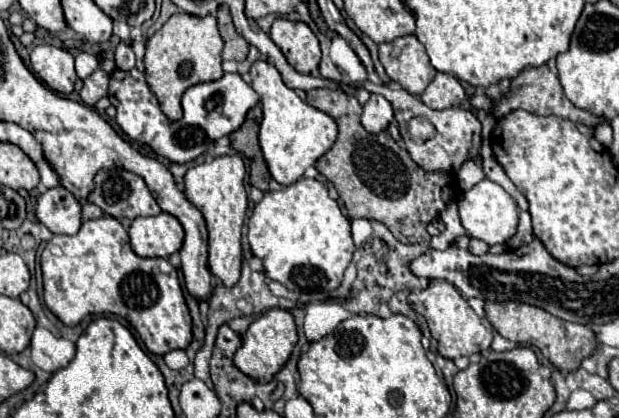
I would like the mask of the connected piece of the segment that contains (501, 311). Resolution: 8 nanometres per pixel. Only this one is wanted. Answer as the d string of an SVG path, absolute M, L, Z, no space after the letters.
M487 301L485 303L485 315L489 319L489 323L497 329L491 349L493 351L507 351L513 349L515 343L517 345L533 345L537 347L557 369L565 369L565 371L577 371L581 361L585 357L591 357L595 347L597 347L597 339L593 335L593 331L581 323L571 323L571 321L563 321L553 317L551 313L527 305L527 303L515 303L515 301L505 301L505 303L493 303Z

